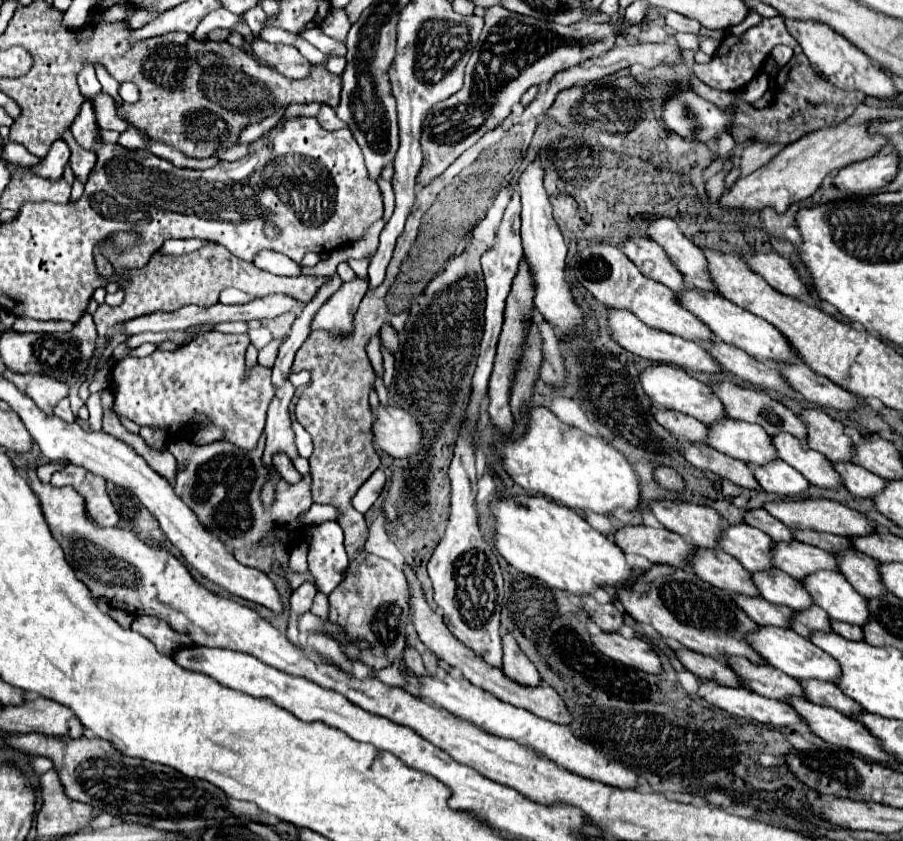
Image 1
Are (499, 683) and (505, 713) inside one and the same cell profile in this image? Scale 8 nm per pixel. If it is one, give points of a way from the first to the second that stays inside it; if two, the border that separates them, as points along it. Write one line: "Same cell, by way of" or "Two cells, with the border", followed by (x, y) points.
Two cells, with the border (459, 675), (466, 678), (470, 684), (493, 694), (498, 700), (503, 700), (512, 706), (528, 710), (528, 712), (532, 712), (537, 717), (559, 724)

